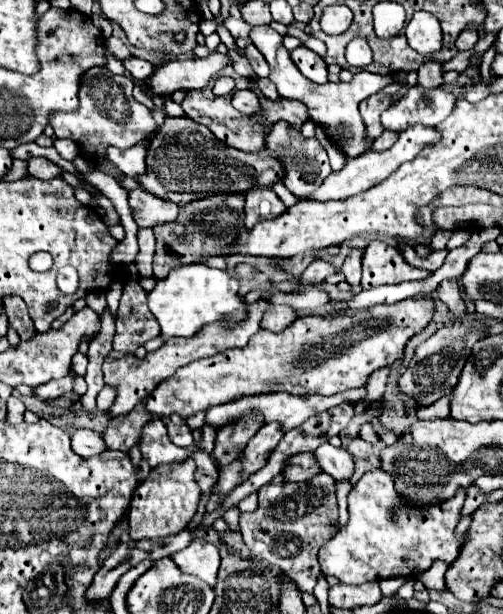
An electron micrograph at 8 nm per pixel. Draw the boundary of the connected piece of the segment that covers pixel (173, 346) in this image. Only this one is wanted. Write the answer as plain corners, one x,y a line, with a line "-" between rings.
259,298
253,304
245,304
249,310
249,318
245,318
245,322
241,322
241,326
205,326
205,330
201,330
201,334
197,334
197,338
171,338
167,340
161,348
157,348
155,352
147,352
145,358
137,358
135,354
121,354
117,350
111,350
109,356
103,362
103,378
105,378
105,386
113,388
117,398
113,402
113,406
109,408
109,418
117,418
121,414
129,414
129,410
133,410
141,400
145,400
145,396
149,396
149,392
165,378
173,376
177,368
199,360
199,358
207,358
213,356
217,352
223,352
227,348
237,348
237,346
245,346
247,340
259,332
259,322
263,318
263,312
269,308
269,300

